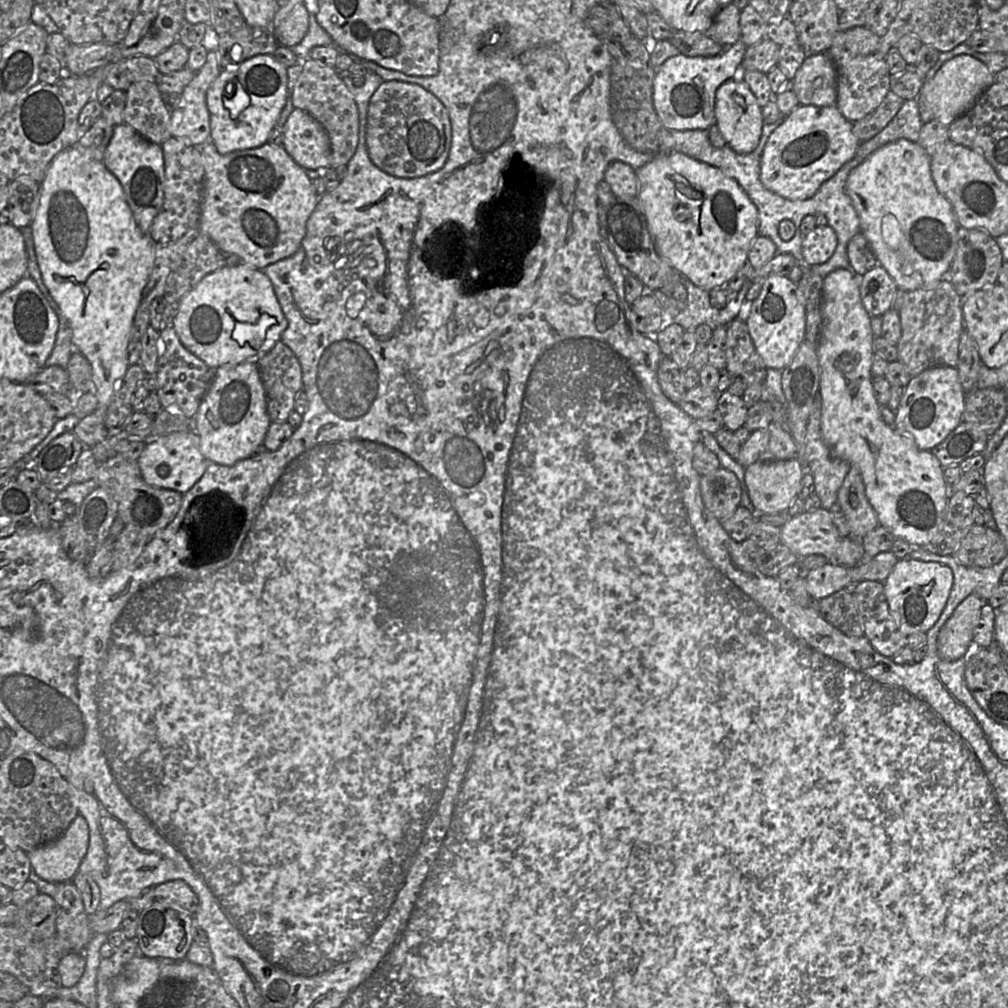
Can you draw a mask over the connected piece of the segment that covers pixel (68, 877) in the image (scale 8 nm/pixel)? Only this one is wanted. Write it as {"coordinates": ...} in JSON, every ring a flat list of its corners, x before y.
{"coordinates":[[78,814,64,833,52,842,27,853,35,873,51,883,72,882,87,853,89,828]]}

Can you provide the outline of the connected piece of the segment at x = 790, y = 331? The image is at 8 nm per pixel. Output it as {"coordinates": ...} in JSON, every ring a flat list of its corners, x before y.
{"coordinates":[[772,275,763,282,759,296,752,301,746,320,754,347,767,369,786,368,805,340,806,312,796,284,787,276]]}

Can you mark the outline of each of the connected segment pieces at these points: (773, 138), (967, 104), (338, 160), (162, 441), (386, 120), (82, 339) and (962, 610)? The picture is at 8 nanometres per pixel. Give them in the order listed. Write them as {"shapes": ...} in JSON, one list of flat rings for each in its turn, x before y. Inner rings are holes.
{"shapes":[[[799,105,768,138,760,161,760,180,771,192,789,199,806,200,831,178,857,152,860,141,852,132,853,123,848,121,836,105,817,107]],[[958,55,947,62,937,71,930,81,924,81,919,94,924,95,929,103,933,119,949,127,958,117,967,112,978,97,995,82,987,66,969,55]],[[307,59,292,92,292,104,307,112,326,131,331,148,331,167,346,166,358,145,359,118,357,105,335,67]],[[177,432,159,438,150,438,138,459,144,481,154,487,188,492,204,475,209,462,199,447,197,432]],[[384,81,370,98,366,149,372,163,398,178,416,178,436,172,445,164,451,146,447,109,429,91,410,83]],[[74,145,58,153,49,165,46,175,40,184,40,200,36,214,31,223,34,249,42,280,51,296,58,303,63,315,67,318,72,329,72,343,75,350,82,353,89,361,94,382,94,393,98,399,98,406,108,408,116,382,121,380,129,367,128,345,131,340,134,317,142,299,142,292,146,287,155,261,154,242,149,235,138,227,132,210,126,200,124,190,119,180,106,168,102,161,93,158,90,150]],[[974,594,967,596,942,626,937,637,937,650,943,660,967,660,972,649,980,648,973,642,973,631,984,602,987,601]]]}

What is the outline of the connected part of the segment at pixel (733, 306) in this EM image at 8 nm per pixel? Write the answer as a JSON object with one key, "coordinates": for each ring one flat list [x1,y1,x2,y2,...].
{"coordinates":[[682,277,687,290,686,307,673,319,685,331,694,332,700,324,707,324,713,330,718,326,728,326,737,318,746,294,752,285,745,280,741,289,729,295,729,301,723,308,715,308,710,304,709,292,697,287,690,280]]}

